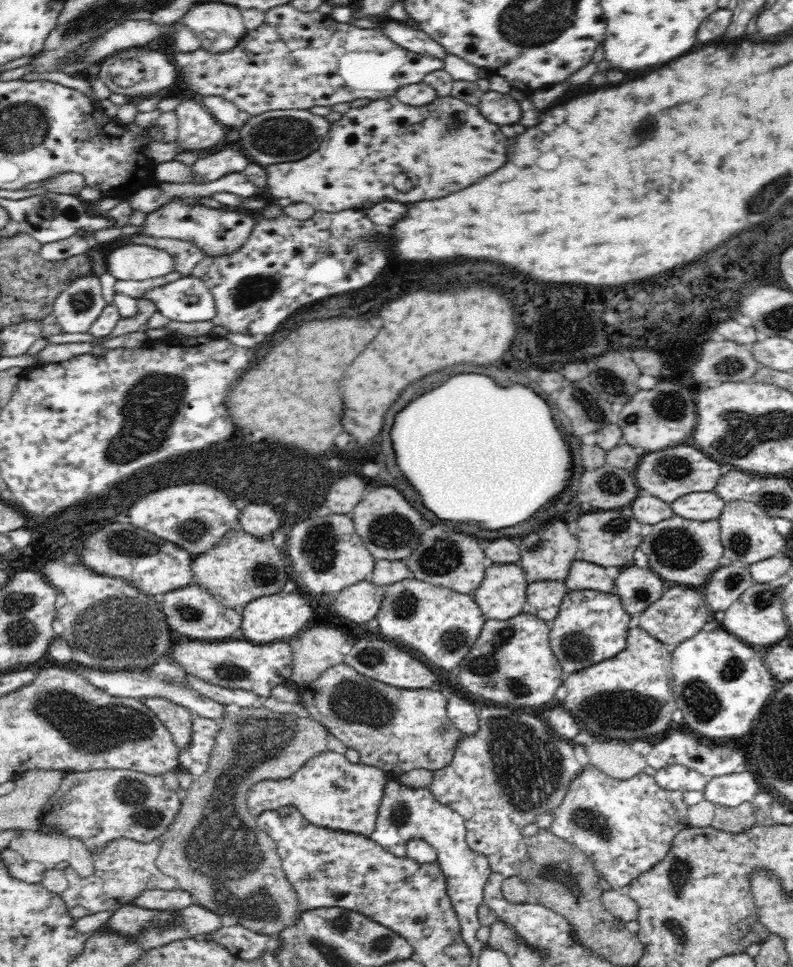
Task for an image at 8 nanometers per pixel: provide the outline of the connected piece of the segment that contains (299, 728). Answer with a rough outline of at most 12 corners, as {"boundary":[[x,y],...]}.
{"boundary":[[260,704],[221,719],[155,861],[274,937],[303,907],[247,792],[328,751]]}

